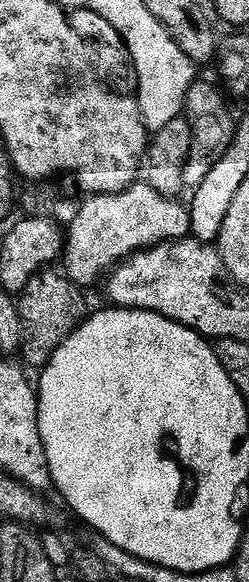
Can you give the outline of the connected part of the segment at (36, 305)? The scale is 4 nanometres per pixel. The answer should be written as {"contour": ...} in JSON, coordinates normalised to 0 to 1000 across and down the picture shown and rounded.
{"contour":[[[177,466],[157,469],[92,495],[68,522],[80,548],[92,552],[100,584],[84,612],[133,632],[169,636],[205,625],[205,613],[245,588],[317,564],[357,543],[349,517],[333,512],[337,498],[273,479],[249,467]]]}

